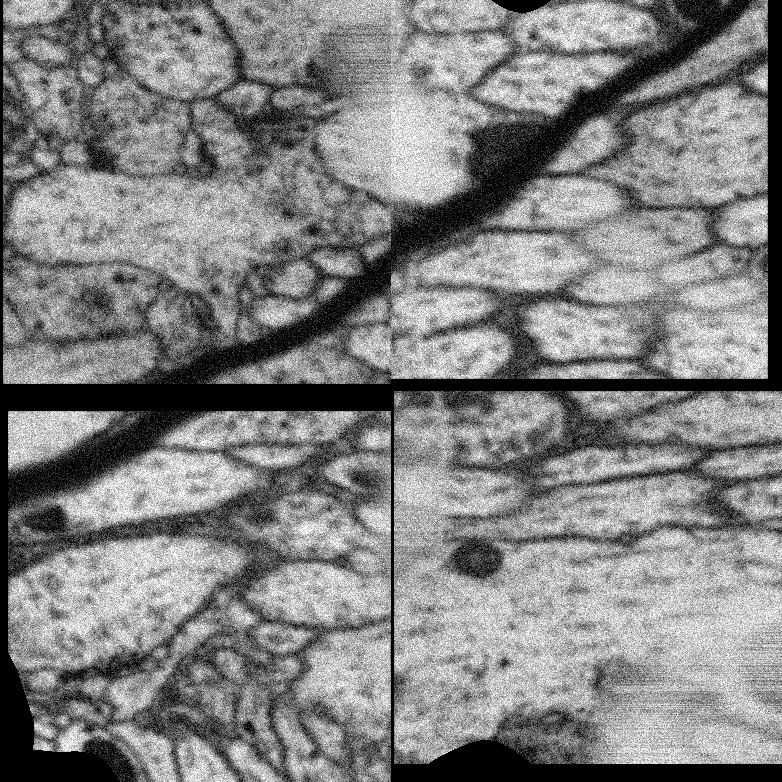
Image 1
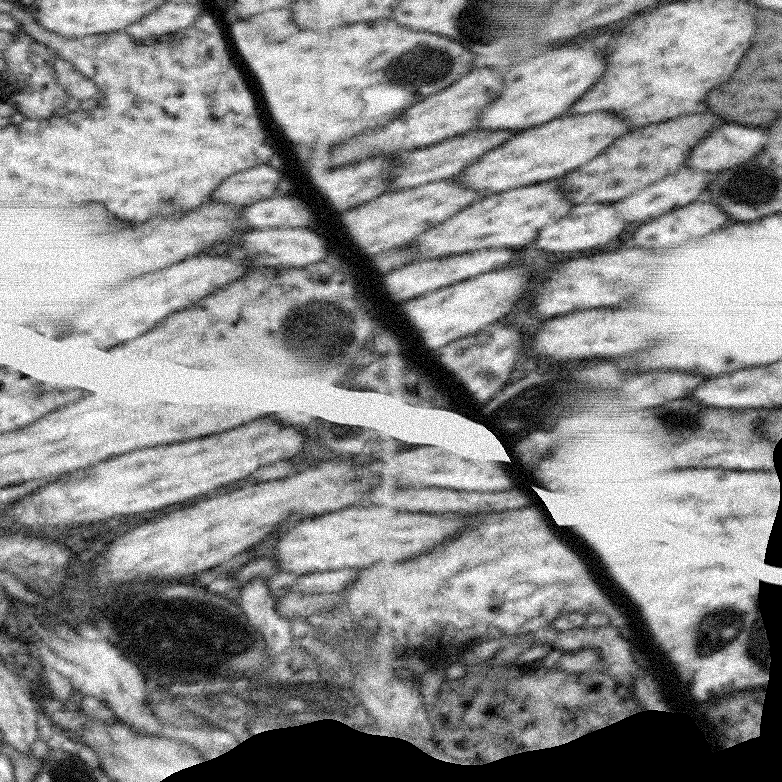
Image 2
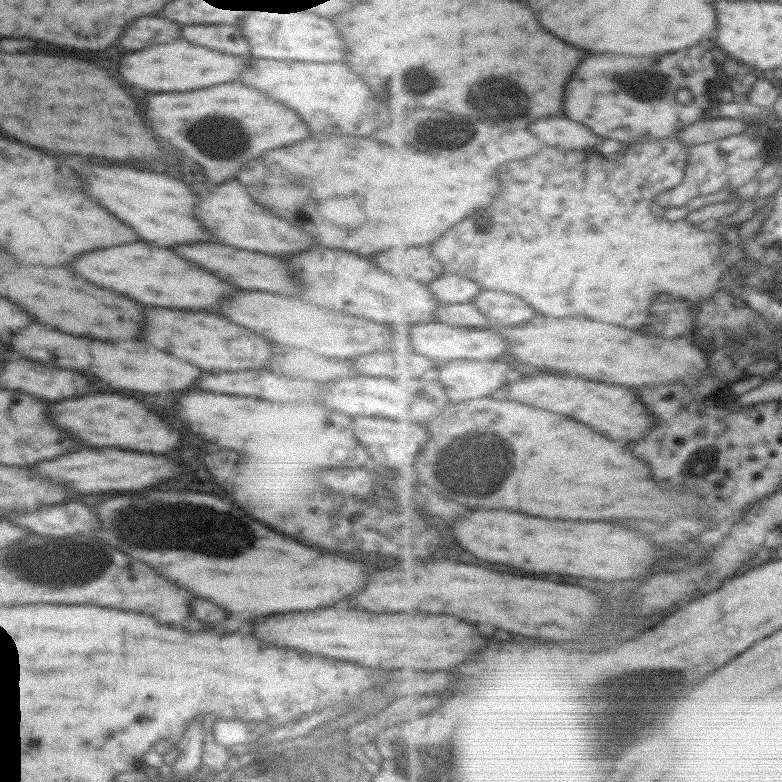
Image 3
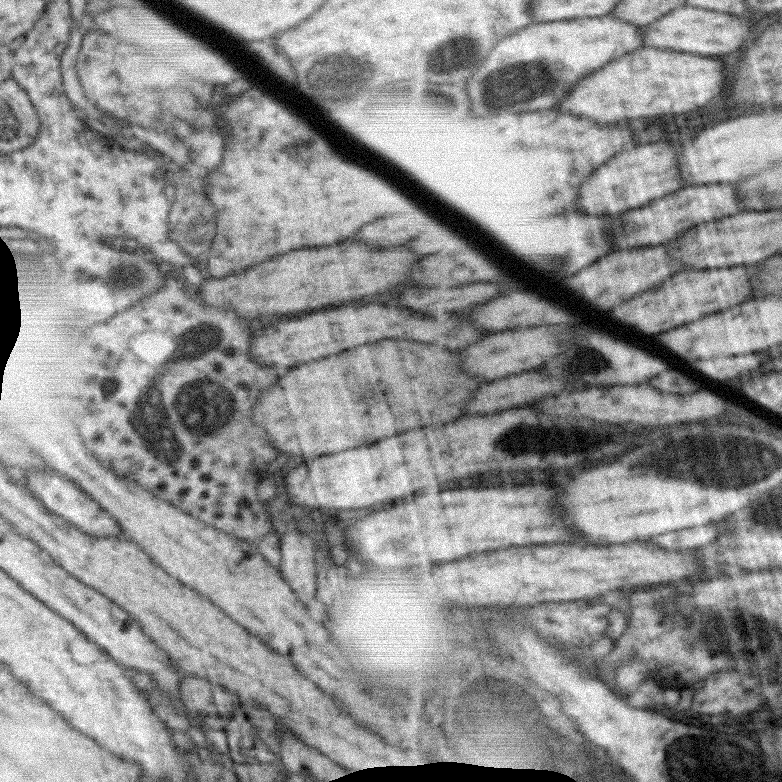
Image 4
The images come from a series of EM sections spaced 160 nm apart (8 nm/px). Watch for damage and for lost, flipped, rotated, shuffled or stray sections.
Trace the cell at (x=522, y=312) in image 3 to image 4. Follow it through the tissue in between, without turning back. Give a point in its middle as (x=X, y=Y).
(x=396, y=231)

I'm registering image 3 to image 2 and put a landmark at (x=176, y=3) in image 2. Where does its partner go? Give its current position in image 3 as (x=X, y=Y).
(x=576, y=122)

